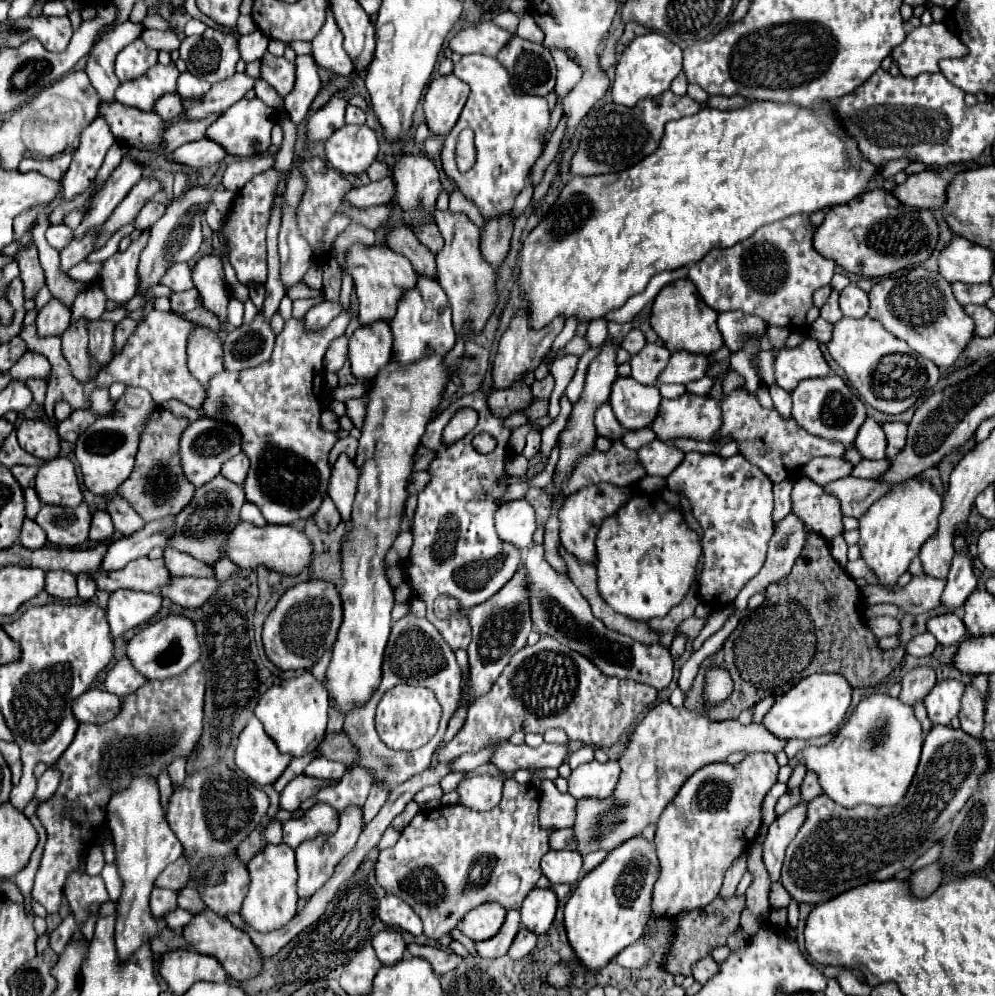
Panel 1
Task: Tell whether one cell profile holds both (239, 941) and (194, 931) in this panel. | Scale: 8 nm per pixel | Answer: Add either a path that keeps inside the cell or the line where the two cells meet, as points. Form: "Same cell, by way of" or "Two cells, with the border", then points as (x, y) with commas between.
Same cell, by way of (216, 939)

